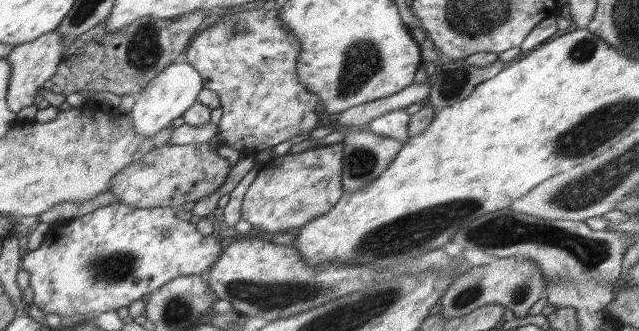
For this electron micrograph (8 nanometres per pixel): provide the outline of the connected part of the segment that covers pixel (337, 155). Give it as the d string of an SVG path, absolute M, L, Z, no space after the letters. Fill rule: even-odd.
M334 143L323 147L308 148L301 153L287 153L276 158L270 158L261 165L262 169L257 173L255 180L244 194L241 218L247 220L252 226L259 226L259 228L269 232L282 233L297 230L315 218L328 214L329 210L339 202L341 195L345 193L342 185L343 157L344 145Z

